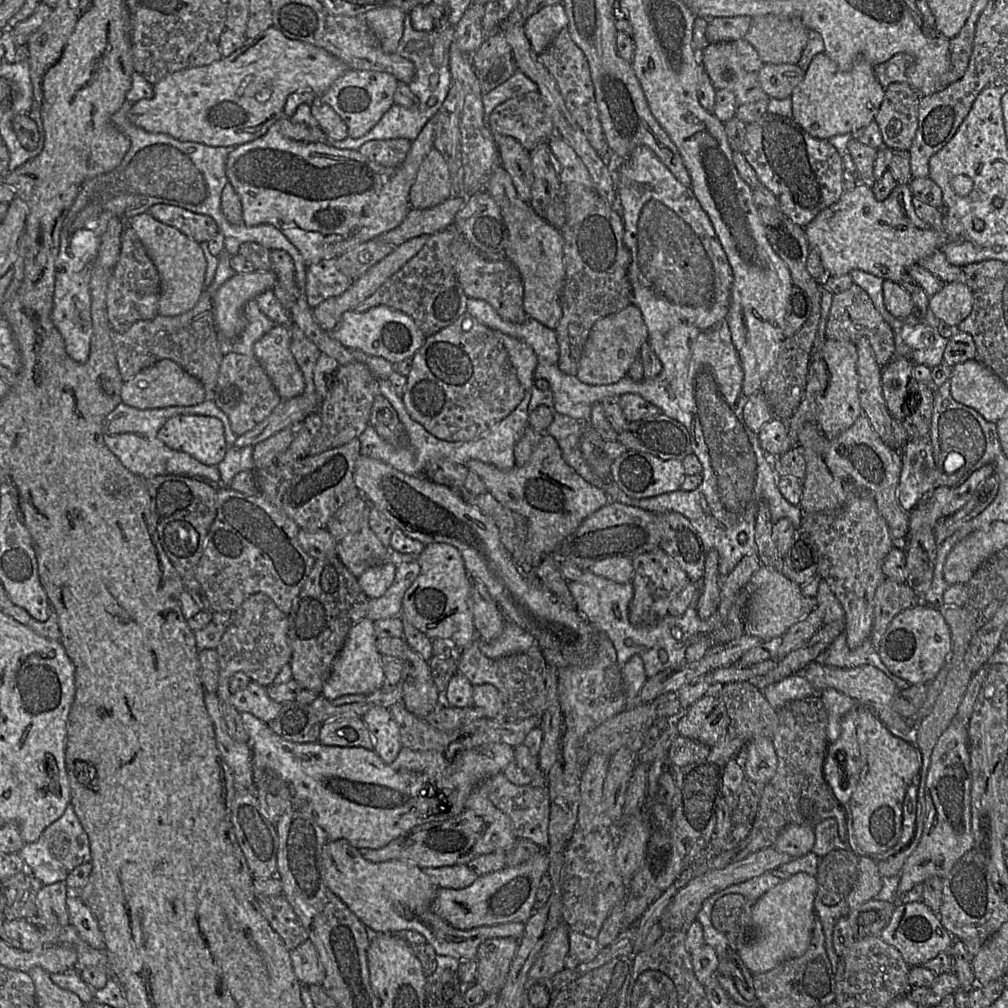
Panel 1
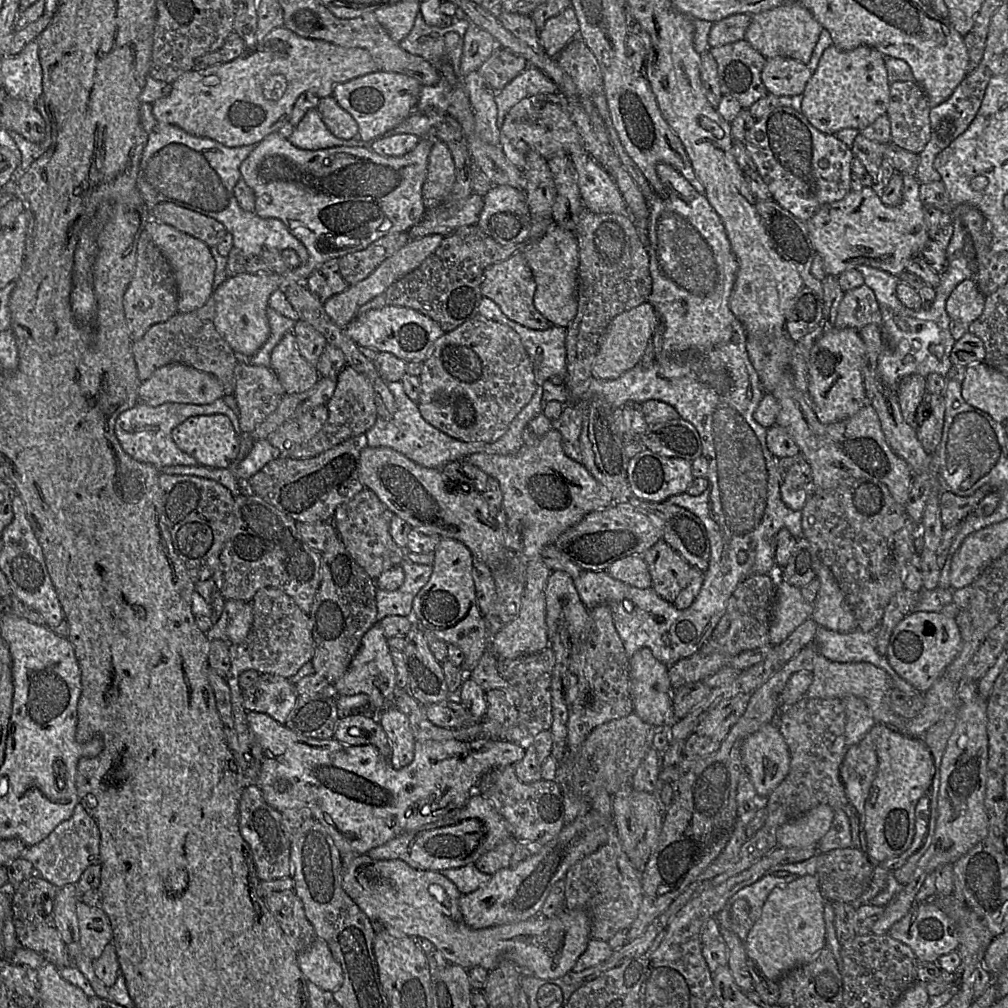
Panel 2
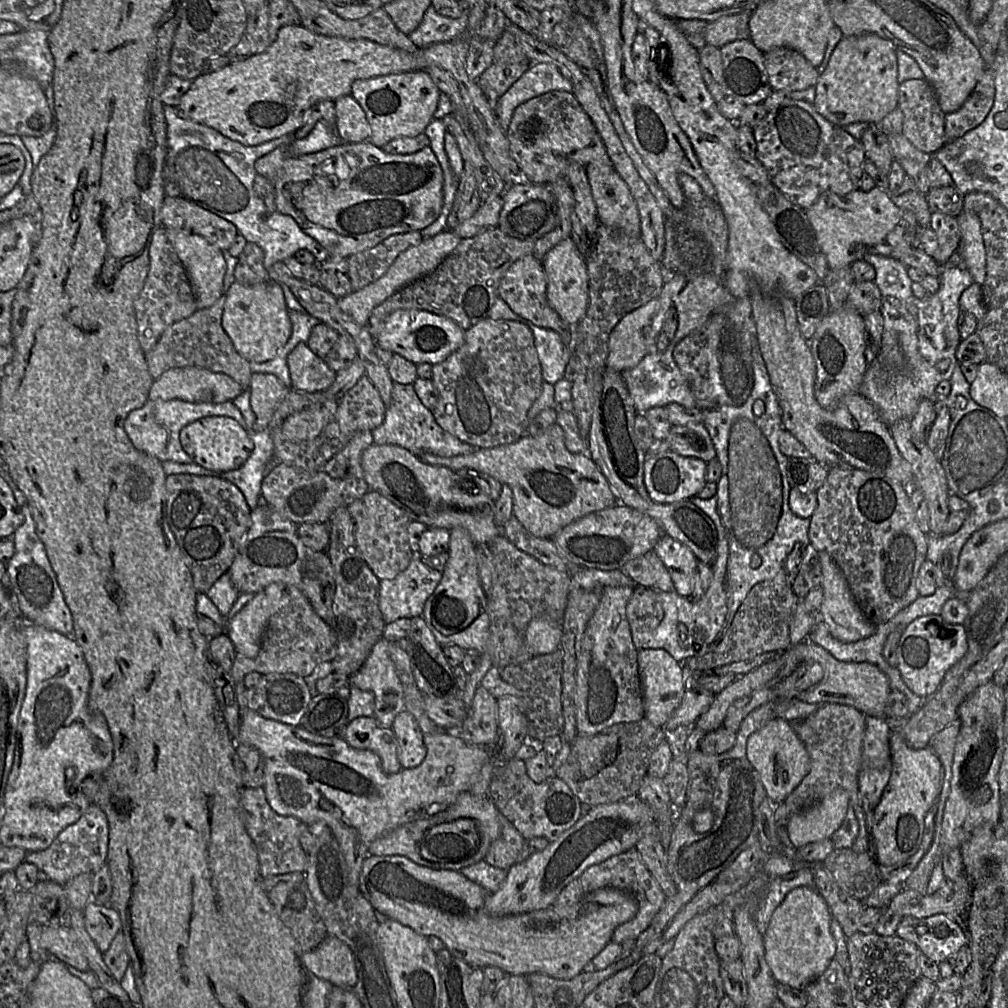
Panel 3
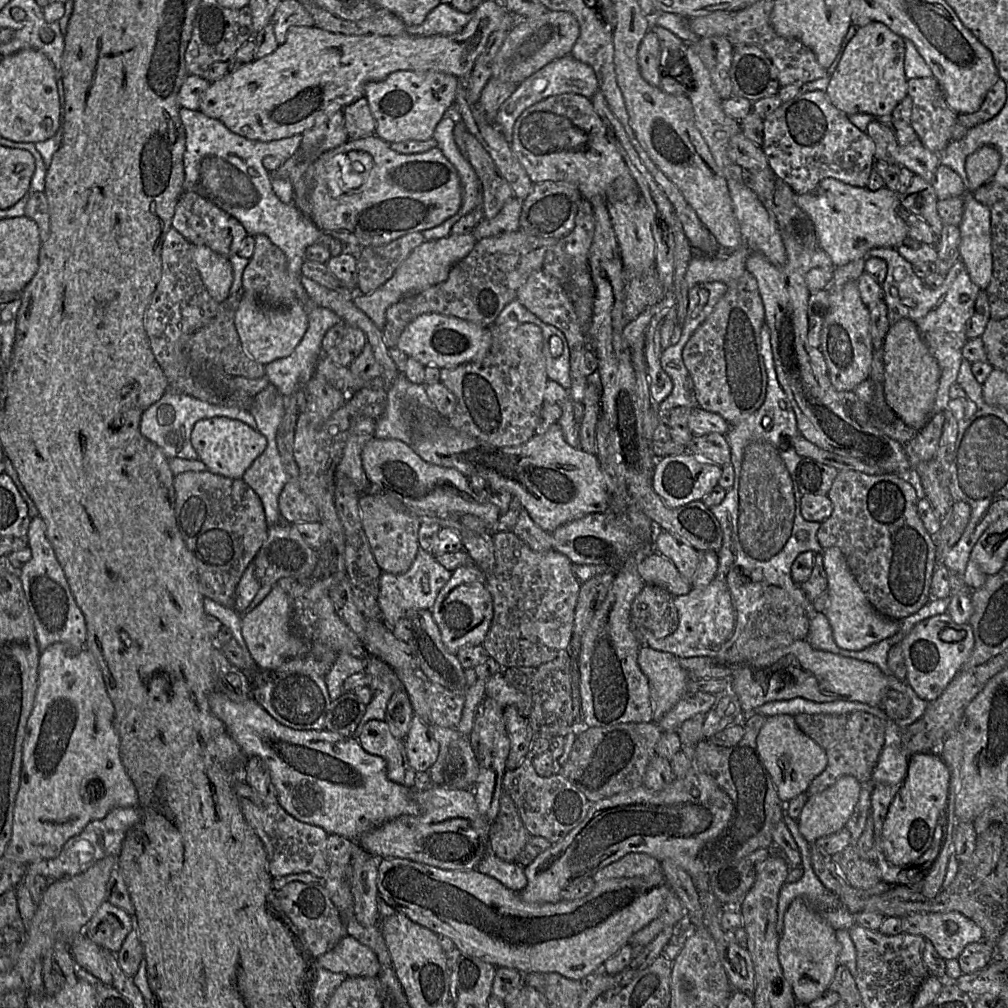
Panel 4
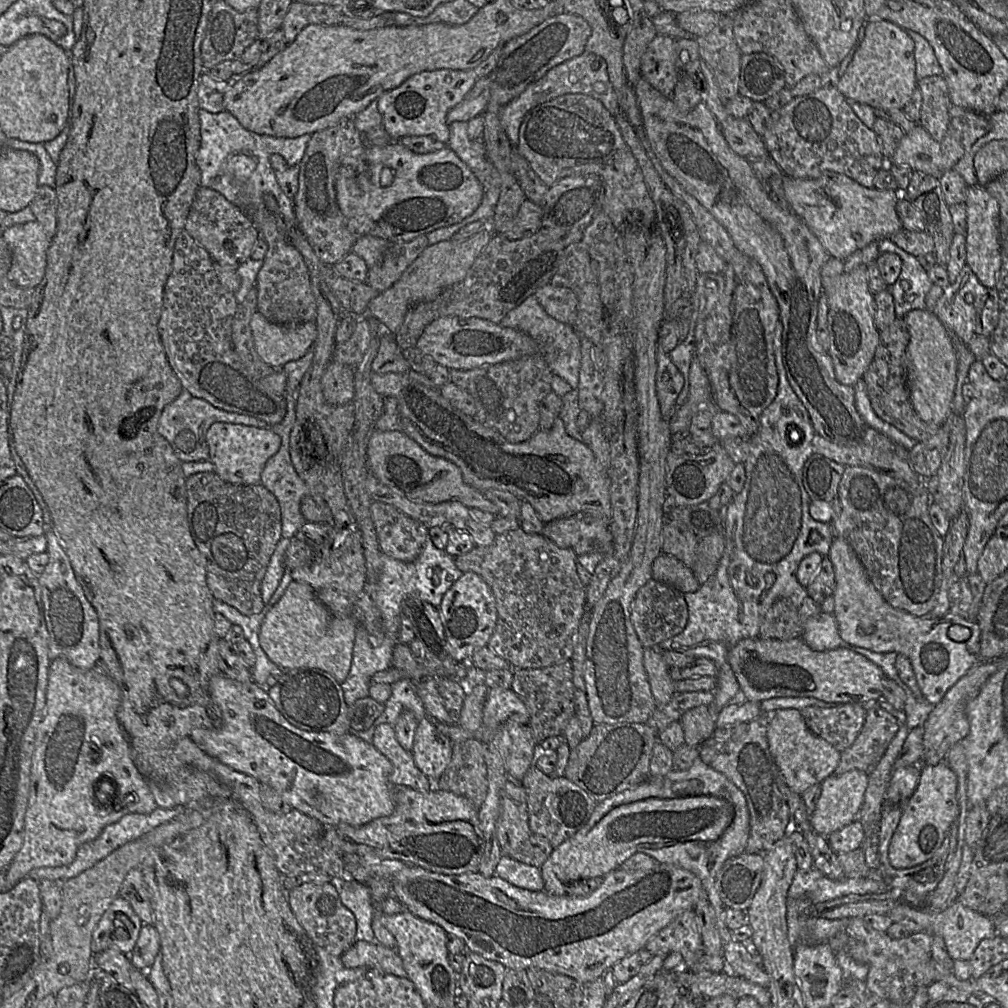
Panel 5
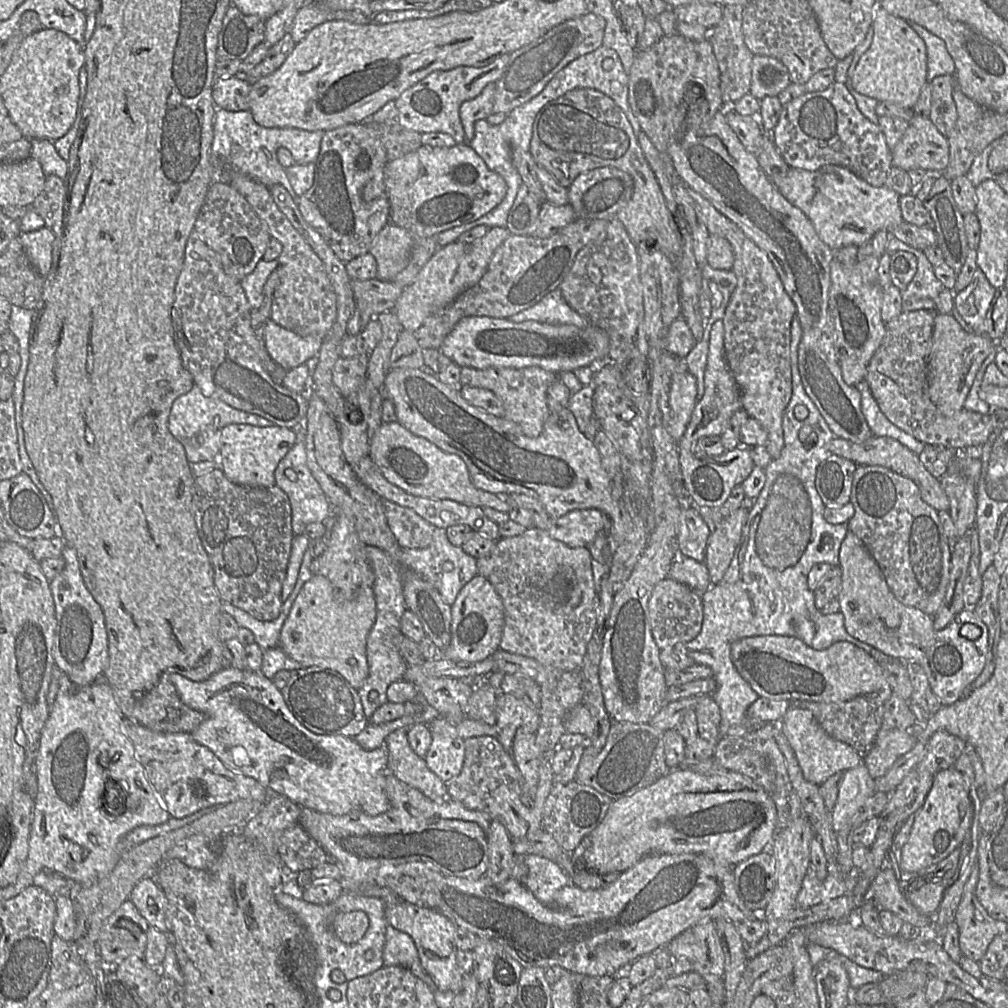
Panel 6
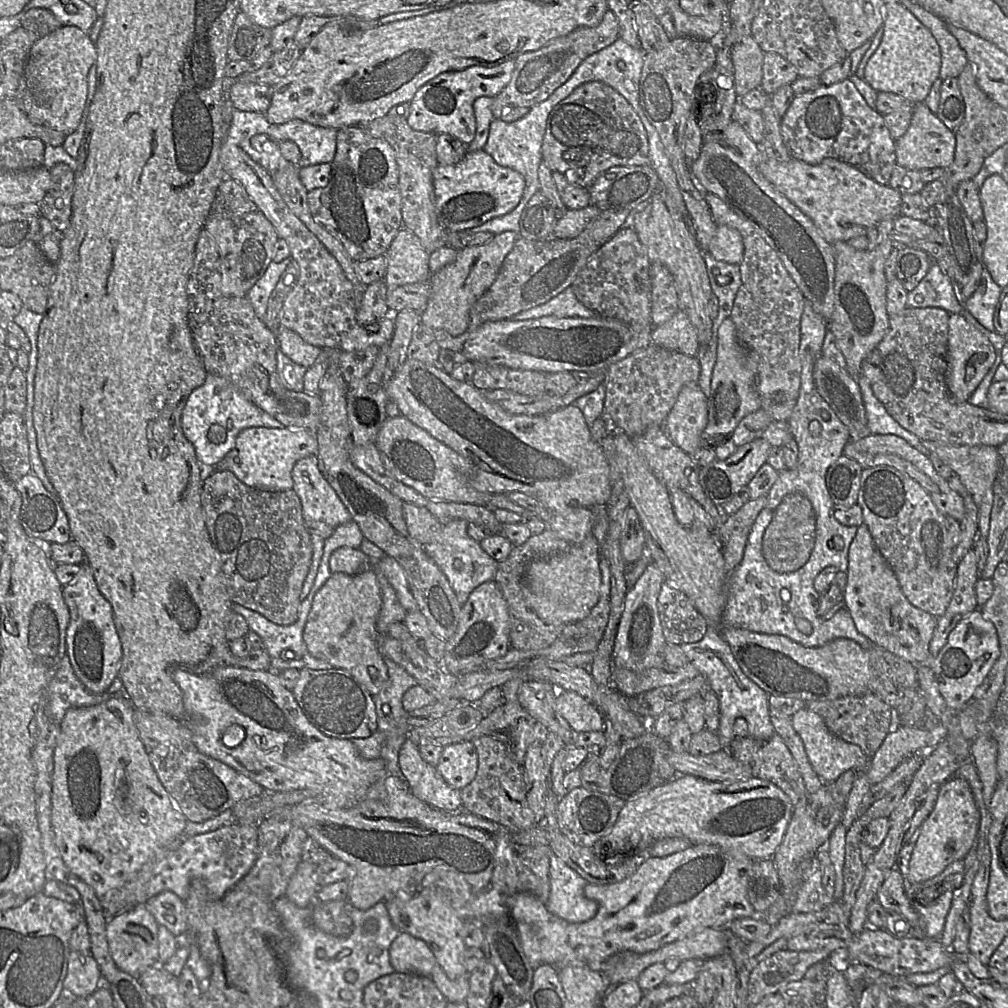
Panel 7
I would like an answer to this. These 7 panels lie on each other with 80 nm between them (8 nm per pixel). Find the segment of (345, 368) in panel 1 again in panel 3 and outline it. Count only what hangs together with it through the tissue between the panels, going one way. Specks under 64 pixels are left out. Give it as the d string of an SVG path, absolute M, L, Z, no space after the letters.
M363 376L345 394L338 399L337 410L331 421L319 435L311 440L293 442L278 437L273 440L276 462L283 462L306 471L320 470L335 454L340 452L348 441L358 432L374 430L382 424L387 407L372 382Z

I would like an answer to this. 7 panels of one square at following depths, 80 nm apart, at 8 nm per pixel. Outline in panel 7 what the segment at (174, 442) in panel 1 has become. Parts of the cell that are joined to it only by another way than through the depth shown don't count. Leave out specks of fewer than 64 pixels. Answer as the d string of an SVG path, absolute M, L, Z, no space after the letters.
M251 427L243 429L235 447L216 469L232 472L242 483L252 488L270 491L292 490L292 470L302 458L315 456L317 440L314 431L289 428Z

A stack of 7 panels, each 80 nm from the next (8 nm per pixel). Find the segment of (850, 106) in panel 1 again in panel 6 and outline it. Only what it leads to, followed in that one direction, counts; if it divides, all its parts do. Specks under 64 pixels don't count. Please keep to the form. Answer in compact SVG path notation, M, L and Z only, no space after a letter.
M878 7L870 27L873 38L850 75L847 84L852 92L888 101L904 108L912 108L917 102L927 80L927 53L923 39L914 26L903 18L894 16Z

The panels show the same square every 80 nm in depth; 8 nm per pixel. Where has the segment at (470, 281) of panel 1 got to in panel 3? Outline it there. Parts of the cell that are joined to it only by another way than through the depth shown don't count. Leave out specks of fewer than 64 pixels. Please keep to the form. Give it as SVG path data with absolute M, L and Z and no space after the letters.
M526 255L507 270L498 287L498 298L502 299L519 316L533 325L554 330L560 334L564 343L569 345L571 340L571 325L564 322L559 314L547 301L547 277L540 261L532 255Z

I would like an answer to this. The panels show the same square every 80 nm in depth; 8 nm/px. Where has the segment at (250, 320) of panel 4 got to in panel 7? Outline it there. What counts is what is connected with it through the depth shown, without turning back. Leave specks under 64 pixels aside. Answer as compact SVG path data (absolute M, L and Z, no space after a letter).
M279 326L275 335L279 351L294 363L306 368L314 365L323 353L322 348L308 344L296 332L286 327Z

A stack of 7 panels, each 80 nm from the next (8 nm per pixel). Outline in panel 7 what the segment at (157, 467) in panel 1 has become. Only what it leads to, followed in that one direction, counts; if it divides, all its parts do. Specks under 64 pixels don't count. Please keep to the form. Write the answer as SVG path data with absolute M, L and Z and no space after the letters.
M210 374L205 382L189 395L181 417L181 428L185 437L194 446L201 465L208 467L217 467L235 447L239 433L251 427L282 428L284 426L244 397L229 380Z

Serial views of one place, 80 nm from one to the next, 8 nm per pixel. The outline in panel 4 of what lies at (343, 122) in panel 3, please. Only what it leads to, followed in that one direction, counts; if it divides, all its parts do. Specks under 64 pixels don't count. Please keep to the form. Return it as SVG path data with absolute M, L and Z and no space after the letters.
M362 97L343 109L345 128L350 140L357 140L375 132L376 121L366 98Z

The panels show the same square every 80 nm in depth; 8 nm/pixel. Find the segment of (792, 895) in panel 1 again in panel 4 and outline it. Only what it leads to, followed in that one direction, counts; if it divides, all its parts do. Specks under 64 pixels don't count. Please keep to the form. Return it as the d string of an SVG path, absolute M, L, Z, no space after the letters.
M796 898L784 914L784 926L778 944L778 958L796 1000L804 1005L823 996L839 965L840 945L834 929L804 898Z

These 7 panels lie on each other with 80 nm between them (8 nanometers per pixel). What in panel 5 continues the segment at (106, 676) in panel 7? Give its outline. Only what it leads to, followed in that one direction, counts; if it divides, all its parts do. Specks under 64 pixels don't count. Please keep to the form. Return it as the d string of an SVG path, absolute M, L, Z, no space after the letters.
M48 528L44 536L47 540L46 553L49 560L39 575L39 585L41 613L49 635L49 658L64 658L75 667L90 669L101 662L97 613L76 580L69 558L53 529Z

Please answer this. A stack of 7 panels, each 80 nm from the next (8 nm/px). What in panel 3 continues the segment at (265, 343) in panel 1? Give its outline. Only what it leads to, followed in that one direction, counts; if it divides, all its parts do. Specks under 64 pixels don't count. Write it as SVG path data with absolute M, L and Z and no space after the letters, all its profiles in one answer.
M299 343L287 356L291 386L290 390L317 392L329 388L337 372L314 354L305 343Z

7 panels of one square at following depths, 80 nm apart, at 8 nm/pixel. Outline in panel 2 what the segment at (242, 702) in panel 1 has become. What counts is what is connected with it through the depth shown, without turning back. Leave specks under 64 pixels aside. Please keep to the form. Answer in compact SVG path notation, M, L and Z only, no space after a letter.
M262 674L249 688L242 691L243 706L246 711L263 713L280 724L284 724L299 700L295 685L287 678Z

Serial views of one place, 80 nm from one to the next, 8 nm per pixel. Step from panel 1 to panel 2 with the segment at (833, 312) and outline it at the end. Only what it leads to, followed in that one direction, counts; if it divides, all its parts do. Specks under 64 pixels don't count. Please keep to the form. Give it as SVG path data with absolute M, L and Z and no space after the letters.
M863 284L845 292L832 327L854 328L859 331L868 324L881 327L882 317L873 290Z

